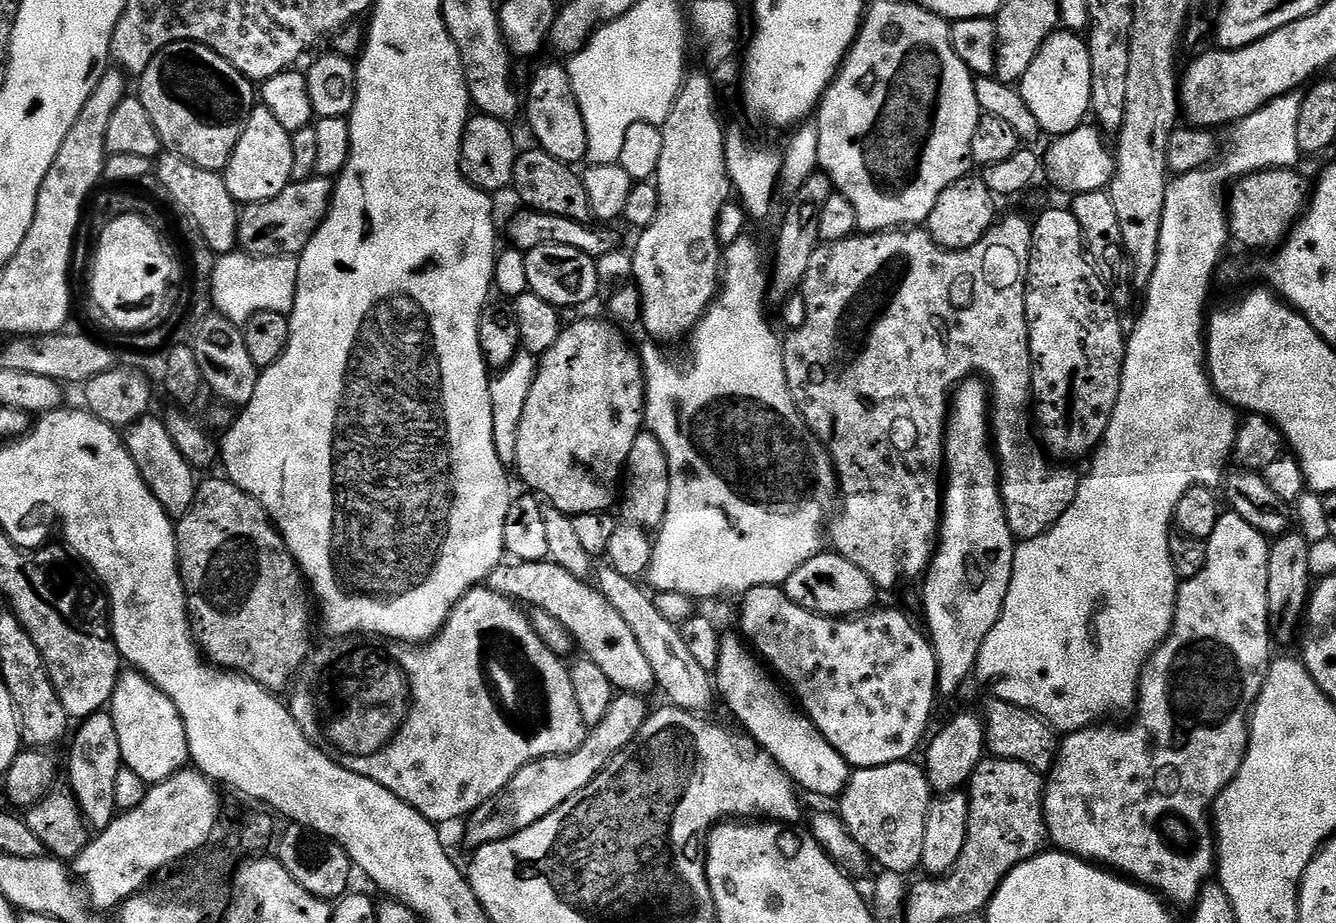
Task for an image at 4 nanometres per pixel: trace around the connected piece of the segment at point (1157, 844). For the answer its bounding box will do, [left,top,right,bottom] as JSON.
[1044,511,1274,906]

